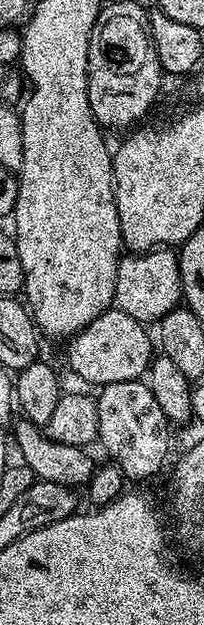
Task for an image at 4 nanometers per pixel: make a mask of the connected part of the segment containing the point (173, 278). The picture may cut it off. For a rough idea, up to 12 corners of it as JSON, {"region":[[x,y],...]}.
{"region":[[178,251],[122,257],[116,309],[146,324],[182,305]]}

